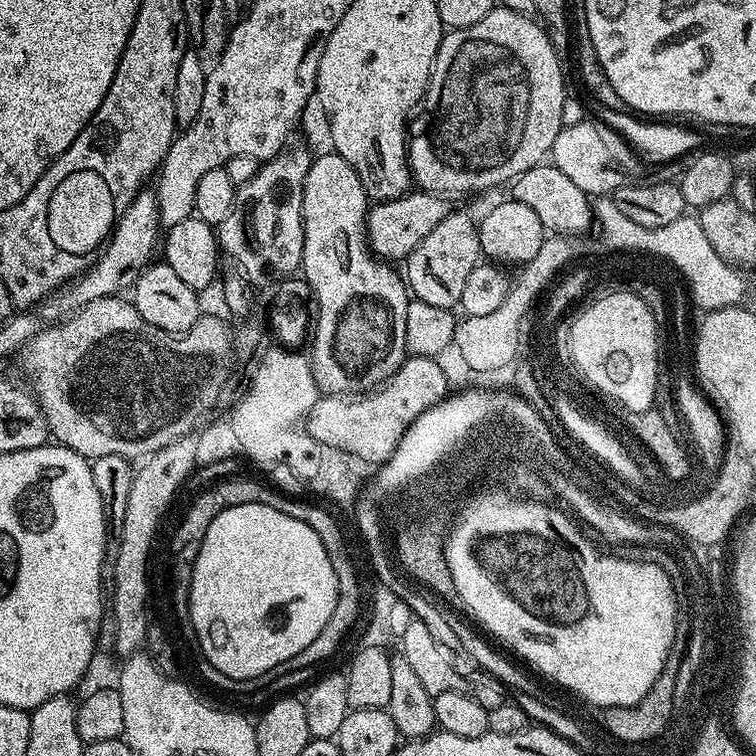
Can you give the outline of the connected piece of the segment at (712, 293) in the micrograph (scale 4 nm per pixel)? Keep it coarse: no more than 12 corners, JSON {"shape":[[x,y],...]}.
{"shape":[[594,204],[603,239],[674,258],[704,310],[741,303],[744,276],[685,214],[670,226],[630,222]]}

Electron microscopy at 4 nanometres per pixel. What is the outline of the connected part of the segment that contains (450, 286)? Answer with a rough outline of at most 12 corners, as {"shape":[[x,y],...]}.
{"shape":[[449,211],[408,255],[406,284],[455,309],[481,263],[480,229]]}

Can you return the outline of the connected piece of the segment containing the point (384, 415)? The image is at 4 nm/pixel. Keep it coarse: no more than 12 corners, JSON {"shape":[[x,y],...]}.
{"shape":[[409,355],[363,394],[307,414],[324,447],[379,466],[448,396],[439,359]]}

